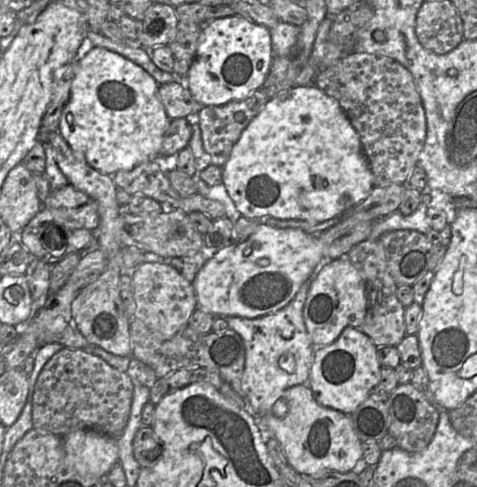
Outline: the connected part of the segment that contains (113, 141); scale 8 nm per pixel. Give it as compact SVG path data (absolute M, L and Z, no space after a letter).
M94 47L75 65L70 99L58 132L77 158L97 171L113 175L160 155L168 118L158 93L159 84L142 67L120 54Z

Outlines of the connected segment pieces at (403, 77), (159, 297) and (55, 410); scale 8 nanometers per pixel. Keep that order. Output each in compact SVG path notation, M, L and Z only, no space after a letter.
M352 53L319 72L313 84L335 98L357 131L374 177L374 186L406 184L423 149L427 122L413 76L396 60L371 53Z
M168 260L146 261L131 272L131 277L135 301L133 317L141 320L159 340L171 339L188 324L197 308L195 290Z
M63 348L49 359L37 378L32 400L33 428L58 436L76 430L92 429L119 438L129 420L133 390L134 385L126 372L117 370L88 350Z

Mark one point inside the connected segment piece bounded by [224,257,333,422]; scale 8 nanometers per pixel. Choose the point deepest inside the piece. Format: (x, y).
(279, 353)

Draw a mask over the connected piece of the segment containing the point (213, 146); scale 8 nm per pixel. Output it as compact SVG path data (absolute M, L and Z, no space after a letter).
M258 89L244 100L231 101L222 106L204 106L199 111L198 118L203 147L211 157L211 164L221 168L226 164L232 148L243 130L259 114L269 99L261 89Z

